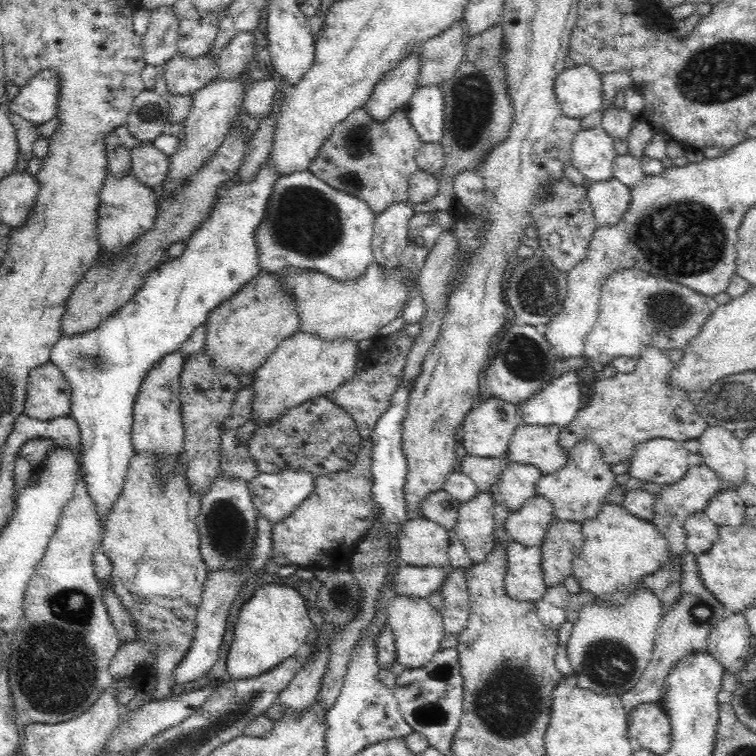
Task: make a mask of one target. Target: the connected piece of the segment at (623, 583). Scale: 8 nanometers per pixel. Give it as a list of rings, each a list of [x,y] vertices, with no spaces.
[[[604,503],[594,518],[585,520],[580,525],[584,542],[574,557],[572,574],[578,580],[581,590],[589,592],[598,600],[621,600],[628,592],[636,589],[643,578],[662,568],[672,557],[665,537],[651,521],[634,516],[632,512],[622,509],[620,504]]]

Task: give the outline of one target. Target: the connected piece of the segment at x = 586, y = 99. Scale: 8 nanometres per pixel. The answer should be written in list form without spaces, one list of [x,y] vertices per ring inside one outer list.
[[[588,64],[564,68],[554,80],[554,92],[567,117],[581,119],[602,106],[601,75]]]

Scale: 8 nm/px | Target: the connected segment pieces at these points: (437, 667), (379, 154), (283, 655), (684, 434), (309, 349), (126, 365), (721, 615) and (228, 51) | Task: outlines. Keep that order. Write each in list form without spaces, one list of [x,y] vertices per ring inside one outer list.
[[[456,648],[440,649],[420,668],[407,668],[397,676],[391,691],[398,701],[401,716],[414,732],[420,732],[429,743],[429,747],[438,750],[441,754],[452,754],[452,740],[463,716],[464,679],[461,675],[461,666],[458,664]]]
[[[363,105],[334,125],[330,136],[318,148],[318,156],[314,156],[309,170],[338,192],[364,200],[378,216],[391,204],[406,202],[409,198],[410,177],[418,170],[415,156],[422,145],[410,124],[406,107],[396,110],[388,120],[378,121],[369,116]]]
[[[260,584],[252,597],[241,606],[235,621],[234,639],[228,652],[228,674],[236,680],[264,675],[278,663],[294,656],[301,647],[306,647],[306,638],[313,626],[306,606],[307,601],[298,593],[298,589],[294,590],[292,586]]]
[[[644,346],[636,360],[637,366],[630,374],[616,373],[610,378],[599,377],[594,382],[585,407],[559,432],[557,443],[567,452],[576,444],[588,441],[600,448],[603,460],[611,466],[629,461],[638,444],[647,440],[668,438],[683,443],[698,439],[706,430],[706,421],[694,408],[696,402],[688,400],[685,388],[677,388],[669,380],[676,364],[666,360],[662,348]]]
[[[299,330],[286,337],[254,373],[251,385],[254,392],[251,420],[256,422],[258,427],[268,424],[280,418],[286,410],[312,398],[325,396],[350,380],[358,371],[360,349],[357,343],[350,337],[334,341],[322,340],[320,336],[310,336],[309,333]]]
[[[267,159],[254,174],[254,180],[230,183],[214,204],[211,216],[185,241],[187,246],[182,256],[164,262],[150,272],[132,299],[90,332],[68,333],[52,347],[50,362],[70,383],[70,415],[77,420],[81,429],[80,468],[86,468],[86,480],[90,480],[89,495],[94,496],[94,503],[98,504],[97,515],[102,516],[101,524],[106,524],[110,509],[118,501],[118,494],[122,492],[122,484],[126,480],[126,468],[133,454],[131,430],[134,400],[144,377],[164,356],[178,352],[190,333],[205,322],[210,311],[231,298],[260,272],[255,232],[267,216],[266,204],[278,177],[273,164]]]
[[[690,551],[683,553],[681,556],[681,594],[678,595],[677,603],[661,620],[657,638],[654,641],[653,653],[646,670],[642,673],[642,678],[638,684],[634,685],[634,688],[630,688],[628,692],[620,696],[625,717],[632,716],[634,708],[641,707],[642,704],[660,702],[669,670],[682,657],[707,653],[707,636],[710,628],[730,614],[724,605],[708,589],[704,588],[704,583],[698,574],[696,555]]]
[[[238,32],[234,38],[219,52],[216,77],[241,76],[245,66],[253,58],[254,36],[251,32]]]

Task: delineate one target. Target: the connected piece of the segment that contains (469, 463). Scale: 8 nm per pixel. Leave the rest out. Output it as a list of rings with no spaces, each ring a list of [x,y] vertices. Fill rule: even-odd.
[[[464,455],[459,459],[458,470],[471,478],[477,486],[478,492],[486,492],[495,484],[504,470],[505,459],[503,456],[496,458],[482,458]]]

